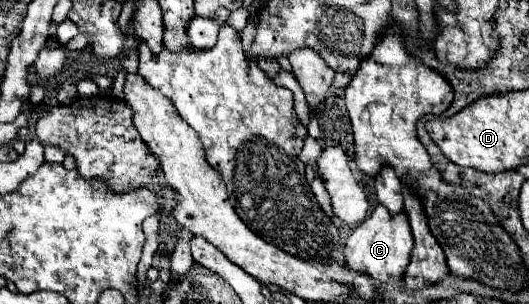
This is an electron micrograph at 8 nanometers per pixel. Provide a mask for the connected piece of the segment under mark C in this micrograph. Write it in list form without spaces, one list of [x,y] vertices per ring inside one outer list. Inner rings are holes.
[[[377,205],[375,211],[359,227],[353,229],[343,251],[347,265],[353,271],[367,273],[377,281],[401,283],[401,277],[409,263],[411,249],[413,249],[413,233],[409,233],[409,221],[405,221],[405,211],[391,215],[383,205]]]

